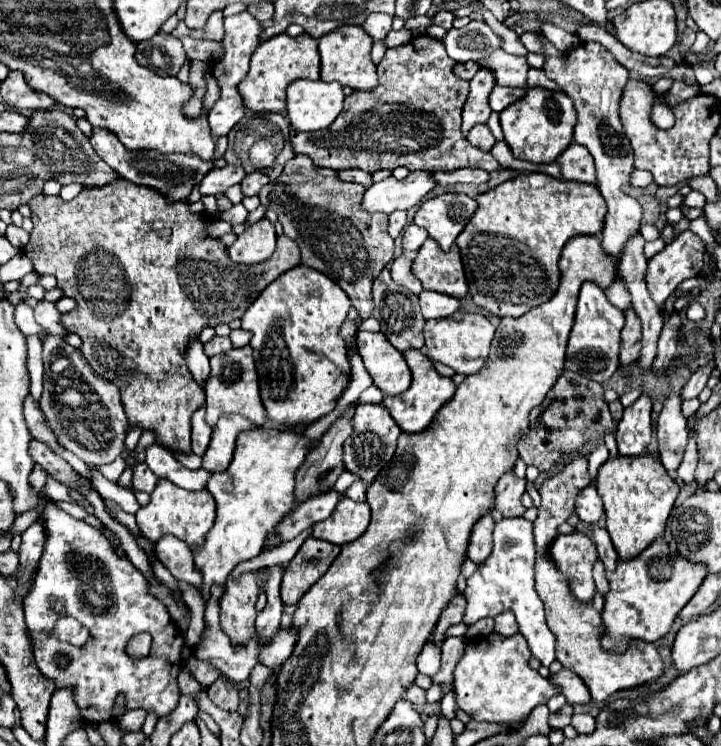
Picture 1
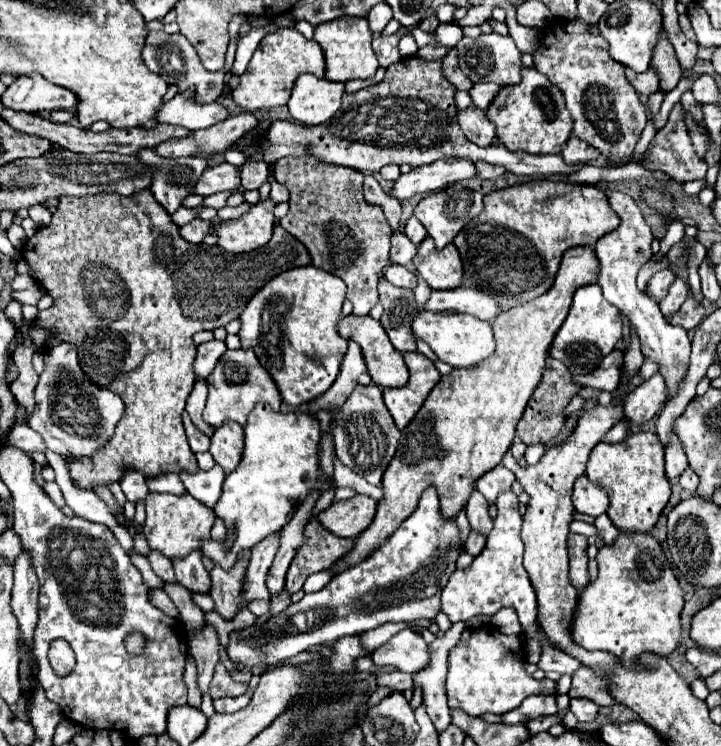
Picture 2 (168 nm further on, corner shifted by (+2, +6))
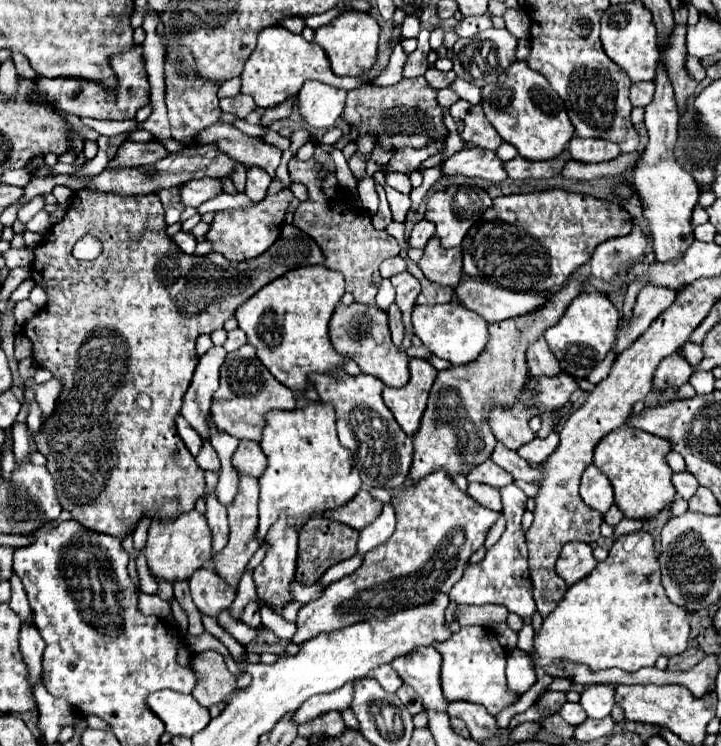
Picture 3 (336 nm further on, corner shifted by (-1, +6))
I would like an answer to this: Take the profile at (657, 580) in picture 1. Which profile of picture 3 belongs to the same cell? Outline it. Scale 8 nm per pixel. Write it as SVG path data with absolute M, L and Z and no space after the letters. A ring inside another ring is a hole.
M639 530L621 536L605 562L599 562L595 570L583 578L579 584L573 584L561 604L543 620L541 632L535 636L535 652L531 654L533 664L541 664L547 674L555 678L567 678L561 666L553 666L555 660L571 660L577 664L587 664L591 670L621 668L625 672L637 672L645 666L655 666L661 656L677 656L687 648L689 640L689 614L685 608L671 604L661 584L659 560L655 554L655 542L649 532Z

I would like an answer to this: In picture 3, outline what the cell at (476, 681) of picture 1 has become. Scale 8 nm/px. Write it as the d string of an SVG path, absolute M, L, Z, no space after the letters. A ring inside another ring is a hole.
M467 626L459 632L451 634L449 640L435 644L443 656L441 666L441 684L447 702L465 700L473 704L481 704L487 708L491 716L497 716L503 708L517 702L517 696L509 692L505 678L505 660L507 650L499 644L497 636L483 626Z

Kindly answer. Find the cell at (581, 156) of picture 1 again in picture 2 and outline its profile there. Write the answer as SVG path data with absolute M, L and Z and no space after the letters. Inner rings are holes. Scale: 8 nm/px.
M572 136L566 144L566 148L562 150L562 158L566 164L578 164L578 162L588 162L592 158L598 158L600 152L596 148L592 148L590 144L584 144L580 138Z

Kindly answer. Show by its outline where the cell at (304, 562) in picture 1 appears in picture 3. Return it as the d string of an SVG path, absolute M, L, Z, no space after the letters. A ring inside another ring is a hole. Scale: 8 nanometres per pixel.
M313 516L311 520L307 520L303 524L303 528L299 530L299 560L297 560L295 580L305 586L315 584L329 566L333 566L341 560L347 560L357 552L357 536L359 536L359 532L355 532L353 528L327 520L323 516Z

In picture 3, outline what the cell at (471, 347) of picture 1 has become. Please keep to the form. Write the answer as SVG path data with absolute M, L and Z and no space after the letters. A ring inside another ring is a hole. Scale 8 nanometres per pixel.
M457 302L435 304L435 306L417 306L413 310L413 328L415 328L415 336L421 338L421 342L435 356L449 360L453 366L473 362L483 352L483 348L487 346L487 340L489 340L487 322L479 314L463 308Z

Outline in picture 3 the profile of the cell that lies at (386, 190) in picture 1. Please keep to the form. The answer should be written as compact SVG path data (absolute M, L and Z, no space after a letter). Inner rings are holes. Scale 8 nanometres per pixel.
M483 148L461 150L453 154L441 164L441 174L445 178L469 176L469 178L485 178L489 182L501 182L507 178L503 162L495 156L495 152Z

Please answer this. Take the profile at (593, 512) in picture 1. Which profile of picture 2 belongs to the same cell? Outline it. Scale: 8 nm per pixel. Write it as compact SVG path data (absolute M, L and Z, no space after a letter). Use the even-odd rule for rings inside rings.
M582 474L576 484L574 484L574 494L572 494L574 508L582 514L588 516L600 516L608 510L608 496L602 488L592 484L586 474Z

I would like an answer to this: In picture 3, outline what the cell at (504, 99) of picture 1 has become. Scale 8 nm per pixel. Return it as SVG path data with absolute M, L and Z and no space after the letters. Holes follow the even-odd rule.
M455 80L451 84L451 88L459 94L459 98L463 98L463 100L467 100L471 104L479 104L481 102L481 90L475 84L467 82L467 80Z

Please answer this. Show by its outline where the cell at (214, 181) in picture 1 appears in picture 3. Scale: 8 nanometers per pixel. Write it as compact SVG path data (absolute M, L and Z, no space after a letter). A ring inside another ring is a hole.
M205 176L203 180L191 180L181 186L181 200L185 206L201 206L205 200L223 194L223 180Z

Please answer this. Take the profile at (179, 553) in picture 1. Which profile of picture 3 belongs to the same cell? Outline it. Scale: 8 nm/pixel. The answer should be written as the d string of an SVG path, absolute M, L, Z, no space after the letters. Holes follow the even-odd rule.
M199 568L199 572L191 576L189 584L195 606L209 616L217 616L217 612L227 610L235 598L235 588L227 586L215 570L209 568Z

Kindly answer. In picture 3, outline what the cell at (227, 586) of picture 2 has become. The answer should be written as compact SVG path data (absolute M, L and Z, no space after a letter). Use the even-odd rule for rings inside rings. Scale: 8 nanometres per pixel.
M239 476L239 492L231 504L231 508L227 508L229 514L229 542L223 548L223 552L217 552L213 556L213 570L233 588L237 588L243 570L247 568L247 562L251 560L251 556L255 554L255 550L259 548L259 540L255 540L255 530L257 530L257 500L259 500L259 484L257 478L251 476Z

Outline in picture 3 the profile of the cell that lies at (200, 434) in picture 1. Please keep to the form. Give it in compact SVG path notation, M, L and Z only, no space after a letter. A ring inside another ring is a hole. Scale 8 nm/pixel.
M177 416L177 430L179 430L179 436L183 438L185 446L189 448L189 452L191 452L193 456L197 456L197 452L199 452L199 448L201 448L201 436L195 432L195 428L191 428L191 426L183 420L183 416Z

